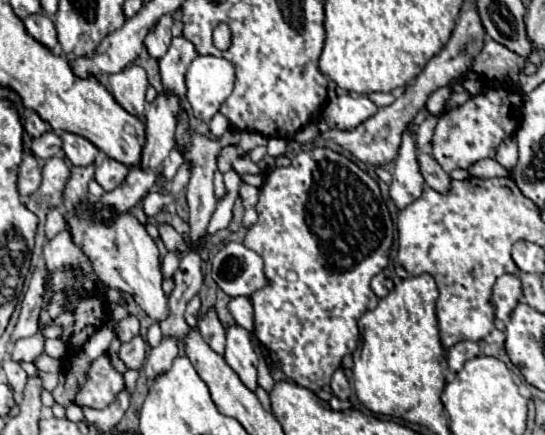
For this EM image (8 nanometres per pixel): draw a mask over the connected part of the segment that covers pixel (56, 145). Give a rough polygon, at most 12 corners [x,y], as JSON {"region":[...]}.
{"region":[[54,132],[32,140],[34,156],[52,158],[62,140]]}

